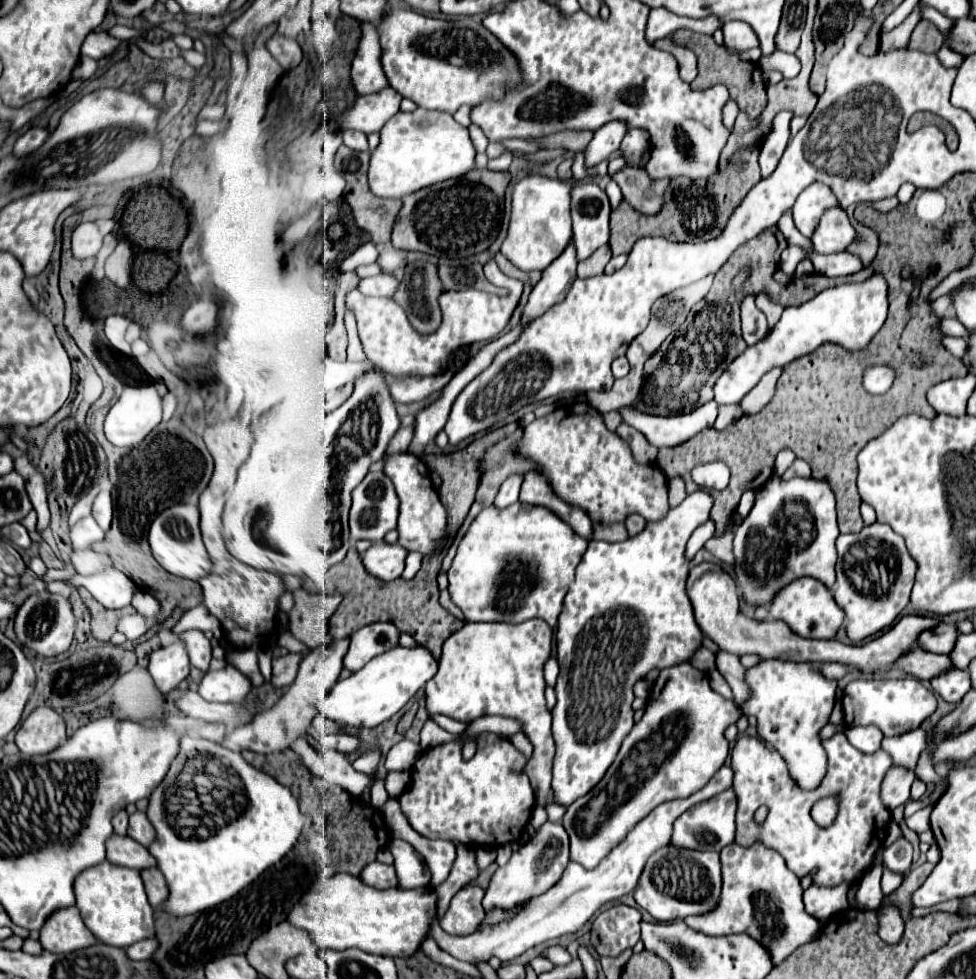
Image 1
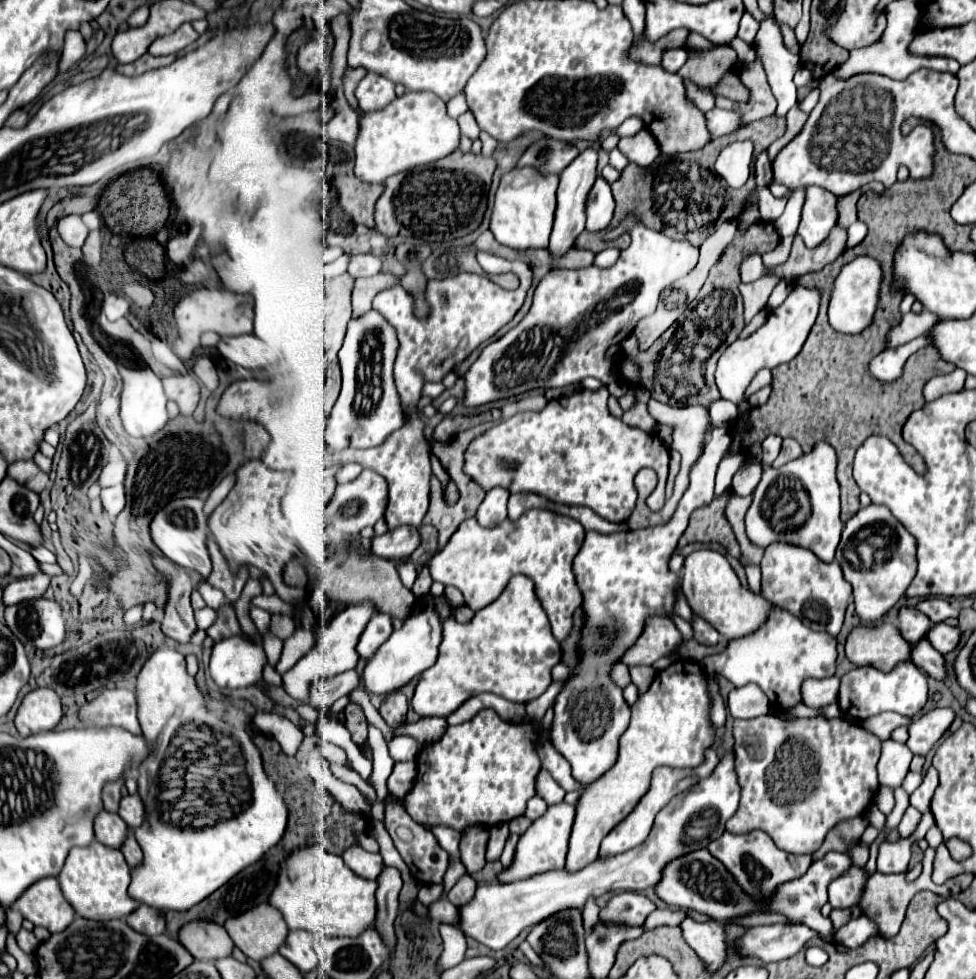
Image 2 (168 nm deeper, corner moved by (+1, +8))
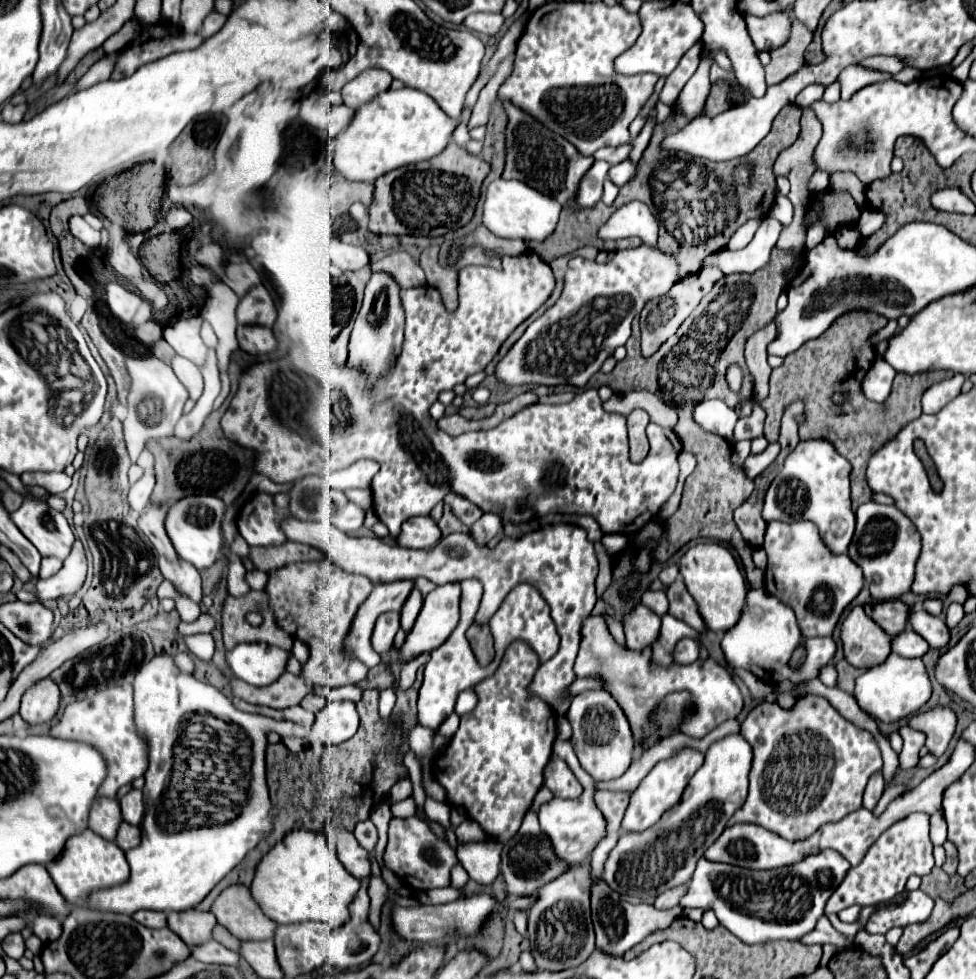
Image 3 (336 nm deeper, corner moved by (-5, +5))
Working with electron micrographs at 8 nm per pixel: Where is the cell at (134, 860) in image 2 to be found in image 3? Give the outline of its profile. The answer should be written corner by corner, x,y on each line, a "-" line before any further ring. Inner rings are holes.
123,821
123,825
119,827
119,833
117,833
115,841
117,841
117,845
123,851
129,851
129,849
133,849
133,847
139,845
139,841
141,841
141,829

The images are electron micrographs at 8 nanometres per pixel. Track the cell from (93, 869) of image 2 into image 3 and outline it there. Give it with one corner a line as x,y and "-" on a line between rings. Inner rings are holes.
89,829
77,837
71,837
61,853
61,859
49,863
47,871
51,873
57,889
67,899
67,903
73,903
77,907
89,907
89,895
93,891
123,885
129,881
129,875
131,875
127,857
117,847
117,843
105,841
103,837
99,837

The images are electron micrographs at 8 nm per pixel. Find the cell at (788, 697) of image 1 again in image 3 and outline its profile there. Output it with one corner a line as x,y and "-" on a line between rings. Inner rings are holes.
749,589
747,593
747,605
743,609
743,615
739,623
729,629
721,641
721,651
725,655
725,661
735,667
735,669
747,669
753,673
757,679
777,685
781,681
791,681
791,683
805,683
811,679
817,679
821,669
833,663
837,643
831,637
811,637
807,639
807,659
801,667
801,671
793,671
787,663
793,653
793,649
801,643
801,631
795,621
793,609
789,605
777,601
777,597
769,595
765,589

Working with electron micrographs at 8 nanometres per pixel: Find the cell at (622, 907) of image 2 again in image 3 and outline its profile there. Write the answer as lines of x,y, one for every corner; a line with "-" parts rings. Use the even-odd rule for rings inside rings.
685,885
675,887
675,889
669,889
669,891
661,893
659,897
655,897
653,907
655,907
655,909
671,909
673,905
679,903
679,899
683,897
683,893
685,893

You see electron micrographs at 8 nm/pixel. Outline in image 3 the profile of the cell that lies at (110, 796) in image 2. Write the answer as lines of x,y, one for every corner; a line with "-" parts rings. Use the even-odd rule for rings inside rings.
119,685
113,689
105,689
105,691
95,693
93,697
67,705
59,725
55,725
51,729
51,735
59,737
59,739
83,741
83,743
89,743
89,745
101,749
101,753
107,761
107,767
109,767
109,773
99,787
101,797
115,799
119,787
123,787
125,783
131,783
137,777
143,777
143,773
147,771
147,761
149,761
147,741
139,735
139,731
135,727
133,687
131,685

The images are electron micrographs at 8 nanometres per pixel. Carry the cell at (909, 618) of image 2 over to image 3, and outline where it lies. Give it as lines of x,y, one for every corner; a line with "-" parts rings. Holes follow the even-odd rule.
885,601
877,605
865,605
865,611
891,637
897,637
897,633
903,633
909,625
909,605
905,605
903,601

